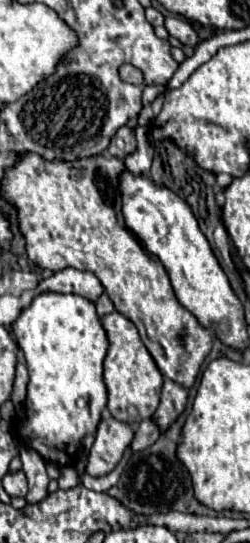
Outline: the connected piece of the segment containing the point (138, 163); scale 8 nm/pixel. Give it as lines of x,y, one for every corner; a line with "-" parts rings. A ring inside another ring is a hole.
137,126
135,134
137,134
137,150
133,154
125,156
123,164
127,170
133,170
133,174
147,174
149,166
151,166
151,158
153,158
153,146
149,142
145,128

